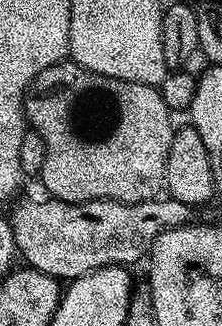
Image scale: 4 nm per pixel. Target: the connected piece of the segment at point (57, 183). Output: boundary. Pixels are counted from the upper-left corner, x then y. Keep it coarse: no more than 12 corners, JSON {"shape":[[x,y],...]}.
{"shape":[[62,61],[25,93],[64,203],[158,198],[156,86]]}

